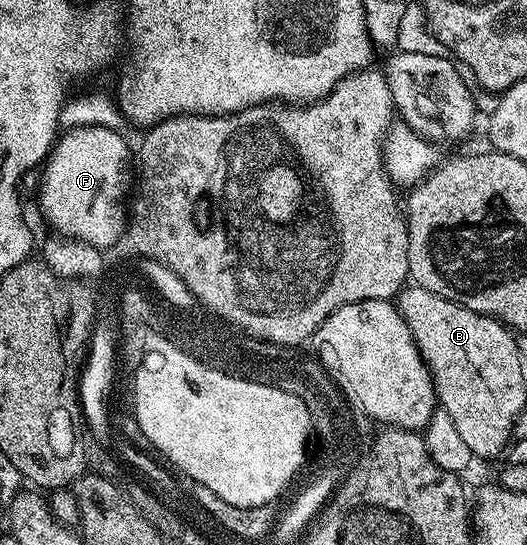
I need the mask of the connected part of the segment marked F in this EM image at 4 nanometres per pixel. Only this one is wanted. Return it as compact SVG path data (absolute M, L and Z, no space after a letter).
M75 127L54 142L43 164L45 172L41 175L37 203L42 217L56 234L102 249L123 239L127 231L127 207L121 202L125 190L131 187L131 147L129 151L129 143L121 133L112 127Z

